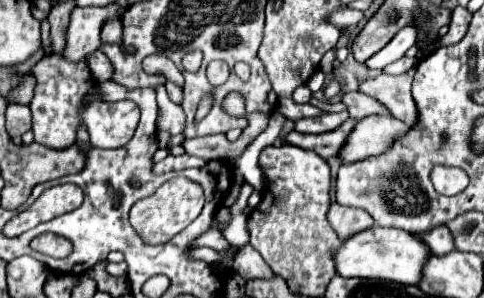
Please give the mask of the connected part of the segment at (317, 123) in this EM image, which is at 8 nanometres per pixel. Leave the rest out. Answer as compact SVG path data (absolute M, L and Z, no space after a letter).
M342 111L342 113L324 113L320 117L296 121L296 131L300 131L300 133L326 133L326 131L332 131L332 129L340 127L346 119L348 119L346 111Z

